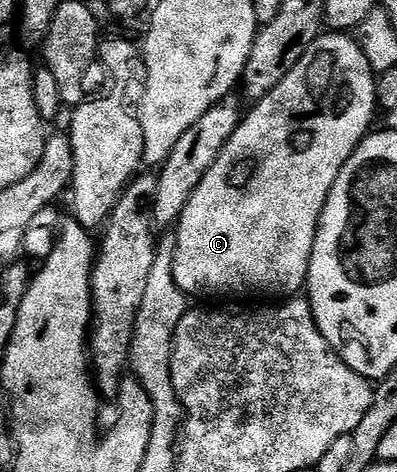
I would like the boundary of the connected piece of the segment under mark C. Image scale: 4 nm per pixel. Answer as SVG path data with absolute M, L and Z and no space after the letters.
M324 33L321 34L320 38L314 40L310 49L306 49L302 61L298 61L298 65L294 65L294 69L290 69L290 73L286 73L282 85L278 85L278 89L274 89L274 93L270 93L266 98L259 100L253 107L256 108L249 115L247 112L241 118L238 129L234 129L230 141L226 141L222 153L214 161L214 165L210 165L210 169L206 173L206 177L202 177L198 189L194 189L186 209L182 209L180 222L175 224L176 264L174 265L174 281L180 286L180 290L184 292L185 296L265 295L268 298L265 300L280 301L285 297L299 296L305 290L316 231L320 227L320 218L324 212L326 201L330 197L330 189L334 189L334 181L338 181L338 173L342 173L346 161L350 161L356 146L374 127L372 114L377 114L378 111L376 75L370 61L366 61L366 53L362 53L359 42L351 34Z

